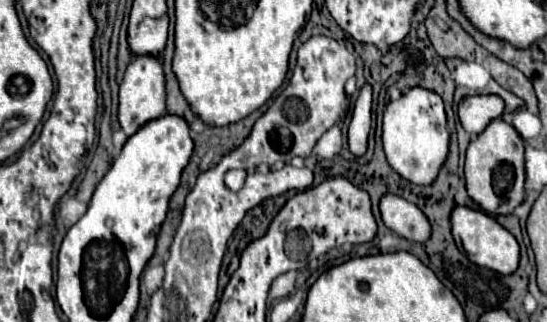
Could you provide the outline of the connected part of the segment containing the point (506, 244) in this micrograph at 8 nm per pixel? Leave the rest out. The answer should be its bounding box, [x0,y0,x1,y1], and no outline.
[451,206,519,276]

